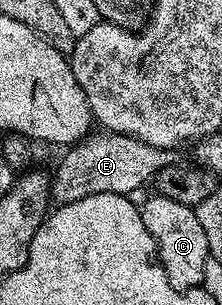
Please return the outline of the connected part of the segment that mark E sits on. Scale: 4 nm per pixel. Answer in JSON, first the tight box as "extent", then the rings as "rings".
{"extent":[50,131,179,204],"rings":[[[114,131],[105,133],[91,133],[81,143],[71,146],[65,152],[66,155],[58,163],[58,168],[52,171],[50,180],[50,198],[55,204],[71,203],[80,201],[80,197],[92,197],[96,193],[116,193],[117,195],[133,196],[133,191],[138,191],[146,182],[157,176],[161,167],[169,167],[179,162],[179,152],[174,149],[148,145],[131,135],[117,135]]]}

